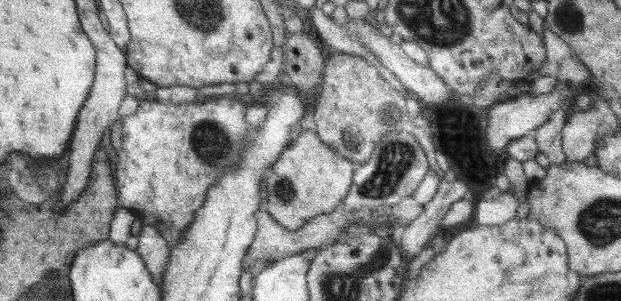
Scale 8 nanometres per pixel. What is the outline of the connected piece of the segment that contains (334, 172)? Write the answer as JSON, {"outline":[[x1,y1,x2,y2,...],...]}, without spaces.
{"outline":[[310,123,295,142,286,146,279,159,272,165,272,174,265,185,268,194,266,210,289,230,297,230,313,217,335,211,335,207,348,195,352,185,355,163,341,156,319,137,319,132]]}

